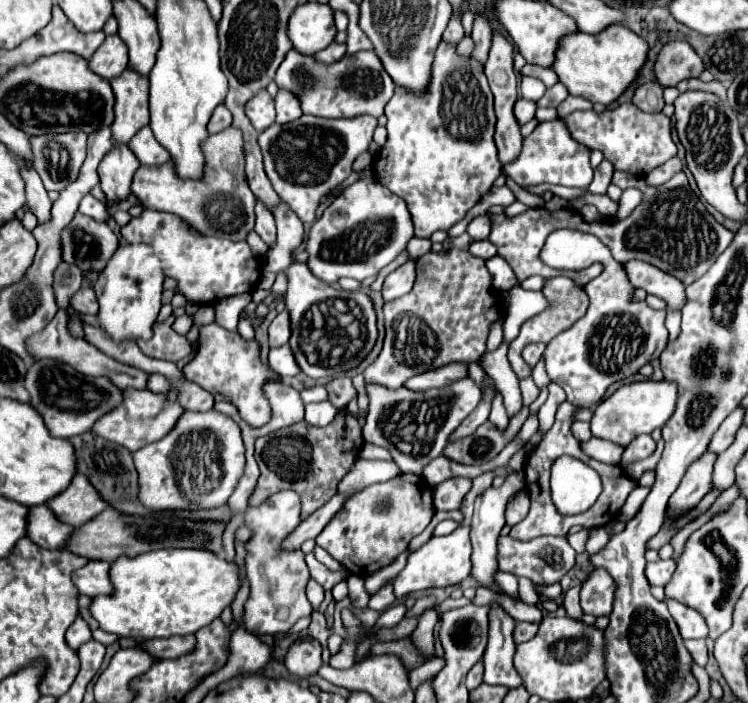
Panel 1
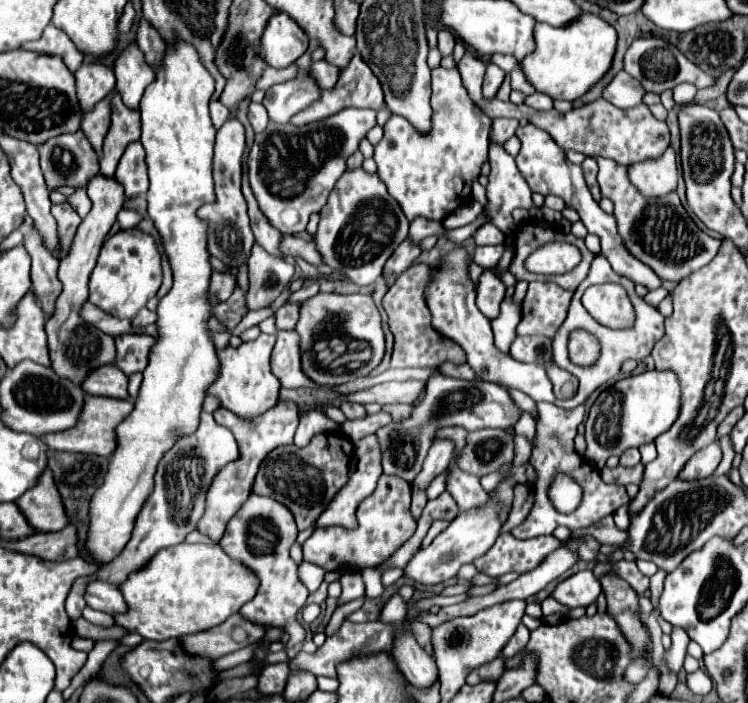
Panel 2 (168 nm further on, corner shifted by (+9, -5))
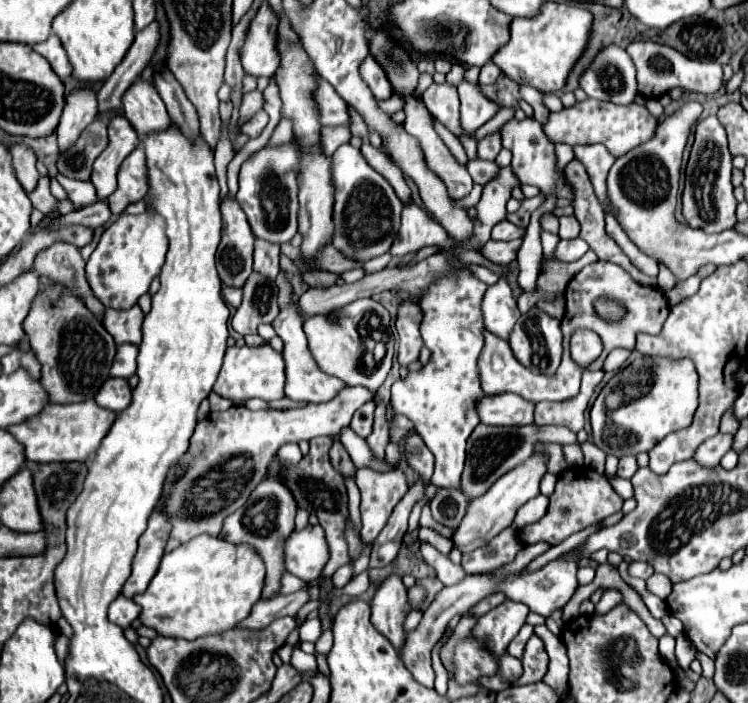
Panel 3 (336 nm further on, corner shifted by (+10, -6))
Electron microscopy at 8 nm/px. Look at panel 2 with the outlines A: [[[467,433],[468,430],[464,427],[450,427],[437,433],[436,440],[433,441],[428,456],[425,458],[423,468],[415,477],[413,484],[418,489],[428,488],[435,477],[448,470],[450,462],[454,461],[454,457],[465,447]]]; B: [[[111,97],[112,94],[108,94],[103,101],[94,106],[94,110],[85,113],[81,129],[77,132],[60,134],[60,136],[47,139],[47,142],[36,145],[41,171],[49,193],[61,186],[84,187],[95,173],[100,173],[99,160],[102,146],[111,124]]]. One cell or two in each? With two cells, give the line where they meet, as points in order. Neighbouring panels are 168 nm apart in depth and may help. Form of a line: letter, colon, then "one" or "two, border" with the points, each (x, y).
A: two, border (436, 439), (448, 437), (455, 444), (453, 453), (455, 455)
B: two, border (81, 128), (82, 134), (90, 147), (99, 155)

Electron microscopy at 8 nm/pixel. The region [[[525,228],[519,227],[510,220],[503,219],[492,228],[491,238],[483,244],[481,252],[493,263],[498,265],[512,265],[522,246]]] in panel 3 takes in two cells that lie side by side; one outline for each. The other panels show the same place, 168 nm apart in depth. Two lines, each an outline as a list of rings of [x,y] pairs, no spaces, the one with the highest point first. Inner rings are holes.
[[[503,219],[500,223],[496,223],[492,228],[491,239],[498,241],[523,240],[525,237],[525,228],[519,227],[510,220]]]
[[[491,239],[483,244],[483,249],[481,252],[493,263],[498,265],[512,265],[515,263],[516,256],[522,246],[523,240],[513,240],[513,241],[498,241]]]

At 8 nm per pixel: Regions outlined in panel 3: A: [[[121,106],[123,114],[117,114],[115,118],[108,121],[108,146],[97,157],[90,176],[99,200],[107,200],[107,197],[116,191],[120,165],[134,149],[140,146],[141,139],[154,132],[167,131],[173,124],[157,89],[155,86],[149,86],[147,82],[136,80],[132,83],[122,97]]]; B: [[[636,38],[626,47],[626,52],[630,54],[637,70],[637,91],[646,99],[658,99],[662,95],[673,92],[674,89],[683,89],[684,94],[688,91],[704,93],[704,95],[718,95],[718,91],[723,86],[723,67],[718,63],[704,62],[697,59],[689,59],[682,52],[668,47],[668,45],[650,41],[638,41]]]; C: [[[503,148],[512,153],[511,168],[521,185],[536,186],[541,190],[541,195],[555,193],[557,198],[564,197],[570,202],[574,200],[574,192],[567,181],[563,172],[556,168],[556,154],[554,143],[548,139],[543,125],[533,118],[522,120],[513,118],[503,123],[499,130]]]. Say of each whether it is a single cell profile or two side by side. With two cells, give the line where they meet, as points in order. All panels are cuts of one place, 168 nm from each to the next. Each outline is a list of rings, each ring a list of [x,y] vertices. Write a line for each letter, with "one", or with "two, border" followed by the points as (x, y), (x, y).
A: two, border (123, 113), (131, 127), (140, 140)
B: one
C: one

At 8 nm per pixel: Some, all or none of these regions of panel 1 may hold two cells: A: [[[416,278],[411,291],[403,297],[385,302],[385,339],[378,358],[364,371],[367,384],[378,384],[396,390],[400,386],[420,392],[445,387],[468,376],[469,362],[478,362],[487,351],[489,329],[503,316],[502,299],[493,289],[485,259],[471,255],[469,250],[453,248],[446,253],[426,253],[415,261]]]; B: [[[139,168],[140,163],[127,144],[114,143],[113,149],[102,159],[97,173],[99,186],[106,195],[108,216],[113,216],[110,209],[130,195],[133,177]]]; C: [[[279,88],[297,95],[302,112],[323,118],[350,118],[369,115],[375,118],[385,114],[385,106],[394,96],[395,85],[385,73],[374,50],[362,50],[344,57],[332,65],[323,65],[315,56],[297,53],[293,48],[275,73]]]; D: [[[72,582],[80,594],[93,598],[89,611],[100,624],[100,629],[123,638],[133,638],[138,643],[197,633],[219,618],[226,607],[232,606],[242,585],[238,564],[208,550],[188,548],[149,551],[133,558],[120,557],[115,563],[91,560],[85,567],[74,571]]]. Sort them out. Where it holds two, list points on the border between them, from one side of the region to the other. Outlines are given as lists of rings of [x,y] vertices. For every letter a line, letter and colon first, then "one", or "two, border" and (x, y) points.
A: two, border (466, 364), (461, 361), (454, 361), (439, 367), (430, 368), (411, 376), (403, 385)
B: one
C: one
D: two, border (111, 563), (108, 574), (113, 587), (113, 593), (110, 595), (102, 594), (93, 598)

